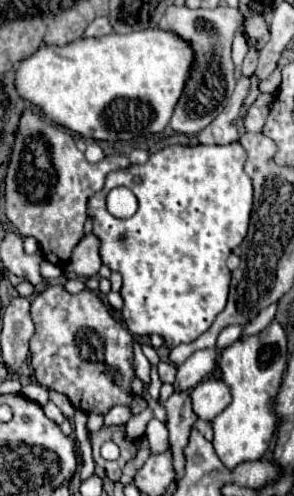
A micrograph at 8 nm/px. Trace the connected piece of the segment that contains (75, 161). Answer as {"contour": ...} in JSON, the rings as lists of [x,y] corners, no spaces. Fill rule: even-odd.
{"contour":[[[24,109],[4,177],[6,217],[22,237],[34,237],[40,243],[46,261],[64,265],[84,235],[88,199],[104,187],[110,171],[128,165],[130,161],[122,155],[108,155],[104,161],[90,165],[66,129],[40,117],[34,109]]]}

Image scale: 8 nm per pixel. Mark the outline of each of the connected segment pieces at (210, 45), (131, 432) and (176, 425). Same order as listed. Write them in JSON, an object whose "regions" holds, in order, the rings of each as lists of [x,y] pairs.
{"regions":[[[[170,5],[166,9],[158,27],[178,33],[182,39],[190,41],[196,51],[196,59],[194,59],[186,89],[170,119],[170,127],[174,131],[184,135],[200,133],[216,119],[216,115],[228,103],[234,91],[234,65],[230,59],[230,47],[232,47],[234,33],[242,27],[242,21],[244,21],[244,15],[238,9],[228,5],[220,5],[216,9],[188,9],[188,7]]],[[[148,407],[148,409],[144,409],[142,413],[138,413],[138,415],[130,417],[130,419],[128,419],[128,423],[126,423],[126,427],[124,427],[124,435],[126,435],[126,439],[134,441],[134,439],[142,437],[142,435],[144,435],[144,431],[146,431],[146,423],[148,423],[152,417],[154,417],[154,413],[152,413],[152,409],[150,409],[150,407]]],[[[186,389],[182,393],[172,393],[162,405],[166,409],[166,427],[170,433],[170,447],[174,455],[174,467],[176,467],[176,479],[184,473],[184,447],[188,443],[188,435],[192,431],[192,425],[196,421],[196,415],[192,411],[192,389]]]]}

